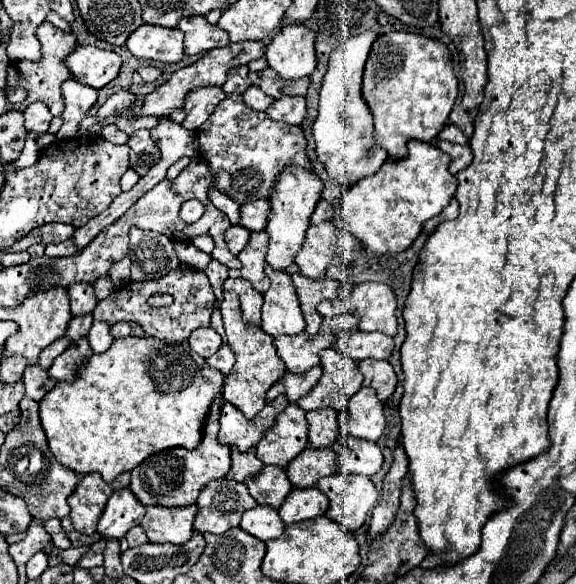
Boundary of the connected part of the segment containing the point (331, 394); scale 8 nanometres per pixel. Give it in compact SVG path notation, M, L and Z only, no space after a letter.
M335 347L321 351L319 357L323 367L321 381L313 387L313 391L309 391L309 395L301 397L297 405L303 411L323 409L323 407L343 411L349 399L363 385L363 375L359 371L359 365L341 351L337 351Z

